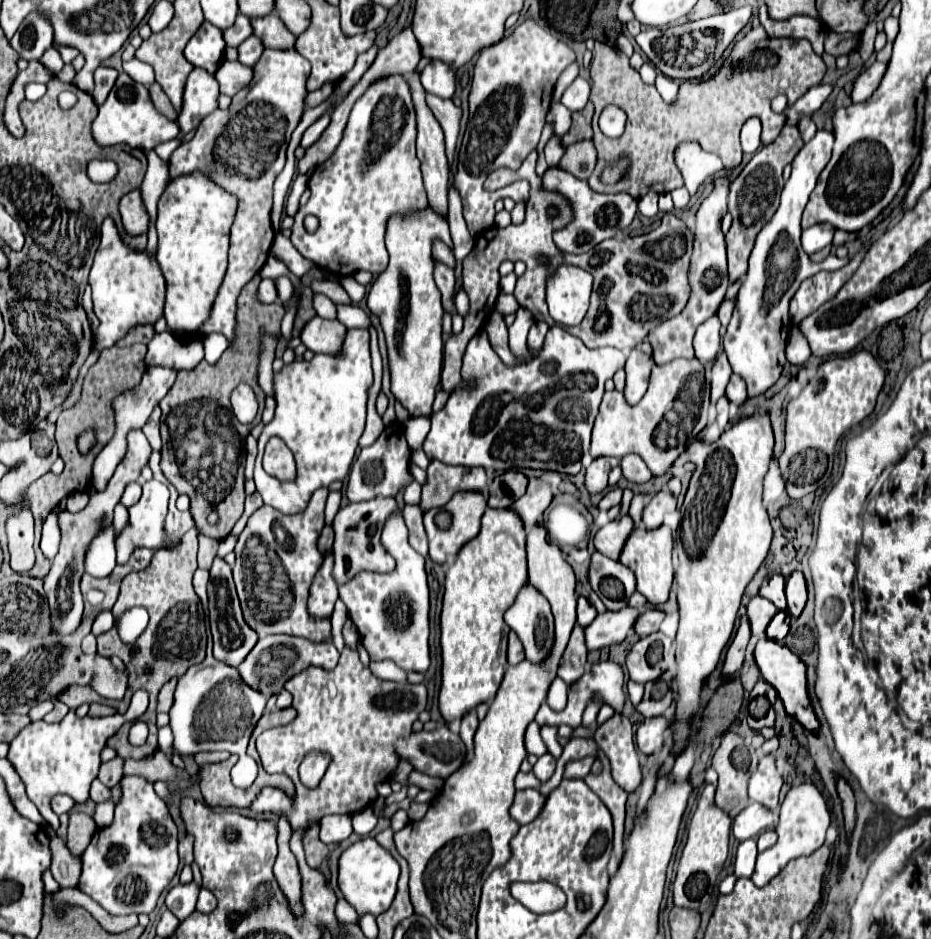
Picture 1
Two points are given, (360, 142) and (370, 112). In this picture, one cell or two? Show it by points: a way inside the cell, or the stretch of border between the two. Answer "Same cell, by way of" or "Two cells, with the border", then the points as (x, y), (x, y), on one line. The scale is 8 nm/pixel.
Same cell, by way of (363, 127)

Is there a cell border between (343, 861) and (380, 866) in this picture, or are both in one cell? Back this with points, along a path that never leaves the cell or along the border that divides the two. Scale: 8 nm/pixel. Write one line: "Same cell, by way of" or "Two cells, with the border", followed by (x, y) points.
Same cell, by way of (362, 868)

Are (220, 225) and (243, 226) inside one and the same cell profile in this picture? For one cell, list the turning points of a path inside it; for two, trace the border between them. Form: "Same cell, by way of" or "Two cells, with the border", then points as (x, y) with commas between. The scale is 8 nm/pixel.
Two cells, with the border (202, 174), (209, 176), (219, 187), (235, 196), (237, 200), (237, 212), (234, 216), (234, 223), (230, 228), (227, 255), (228, 267), (224, 280)

